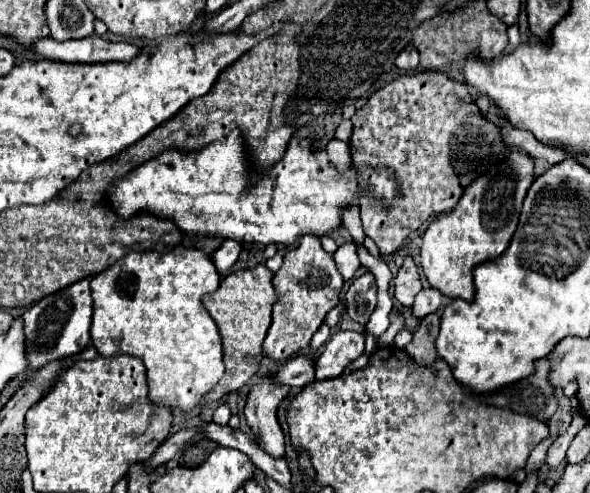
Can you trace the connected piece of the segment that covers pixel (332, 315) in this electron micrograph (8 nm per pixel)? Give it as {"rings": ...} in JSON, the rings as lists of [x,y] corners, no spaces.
{"rings":[[[340,300],[340,302],[338,302],[338,306],[336,306],[336,308],[332,308],[332,310],[328,312],[328,316],[326,316],[326,320],[324,320],[324,322],[326,322],[330,328],[334,328],[334,326],[338,324],[340,316],[344,314],[344,310],[346,310],[346,302],[344,302],[344,300]]]}

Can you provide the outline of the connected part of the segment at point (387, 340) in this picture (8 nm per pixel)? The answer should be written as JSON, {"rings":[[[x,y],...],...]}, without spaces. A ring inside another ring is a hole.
{"rings":[[[392,310],[392,314],[390,314],[390,330],[386,332],[386,336],[382,336],[380,346],[388,346],[388,344],[392,344],[394,336],[396,336],[402,328],[404,328],[404,318],[402,318],[396,310]]]}

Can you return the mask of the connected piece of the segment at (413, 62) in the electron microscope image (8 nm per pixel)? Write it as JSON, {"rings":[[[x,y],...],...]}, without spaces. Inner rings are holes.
{"rings":[[[410,44],[408,48],[402,50],[402,54],[400,54],[394,62],[396,62],[396,66],[402,68],[402,70],[414,70],[414,68],[418,68],[418,54],[416,54],[416,48]]]}

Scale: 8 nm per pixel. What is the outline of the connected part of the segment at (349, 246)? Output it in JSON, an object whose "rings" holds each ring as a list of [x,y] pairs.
{"rings":[[[346,242],[346,244],[338,246],[338,250],[334,252],[334,260],[336,260],[336,268],[338,268],[338,272],[342,274],[344,280],[354,278],[356,270],[360,268],[354,242]]]}

